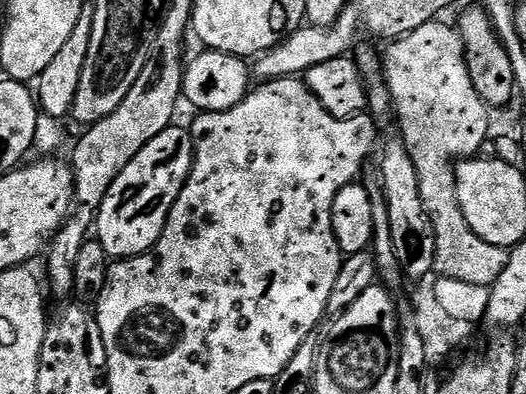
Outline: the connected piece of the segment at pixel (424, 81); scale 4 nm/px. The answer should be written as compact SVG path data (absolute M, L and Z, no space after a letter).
M435 18L429 20L424 26L420 26L420 30L412 30L408 35L402 36L389 45L390 48L384 52L384 79L385 84L390 90L390 96L393 100L393 111L398 112L398 124L402 127L400 132L400 139L406 144L408 154L412 154L412 162L416 162L416 174L420 178L420 198L423 199L424 208L429 212L429 218L432 219L433 229L436 230L436 258L434 262L434 272L437 275L442 275L442 278L434 286L434 294L432 294L433 301L440 304L445 310L446 314L450 316L457 324L468 326L474 322L481 323L486 316L488 298L490 297L489 286L494 284L496 278L500 276L504 266L507 265L507 258L509 251L502 247L492 246L491 243L484 242L478 234L476 234L470 226L468 226L467 219L464 218L463 211L460 210L460 202L454 185L454 171L459 160L463 158L474 158L482 151L483 144L487 143L490 132L490 116L492 116L491 109L487 108L485 102L480 98L480 94L476 94L476 86L472 86L472 78L468 78L468 66L466 65L466 51L464 50L464 42L462 35L458 33L457 27L446 24L441 24L441 19Z

